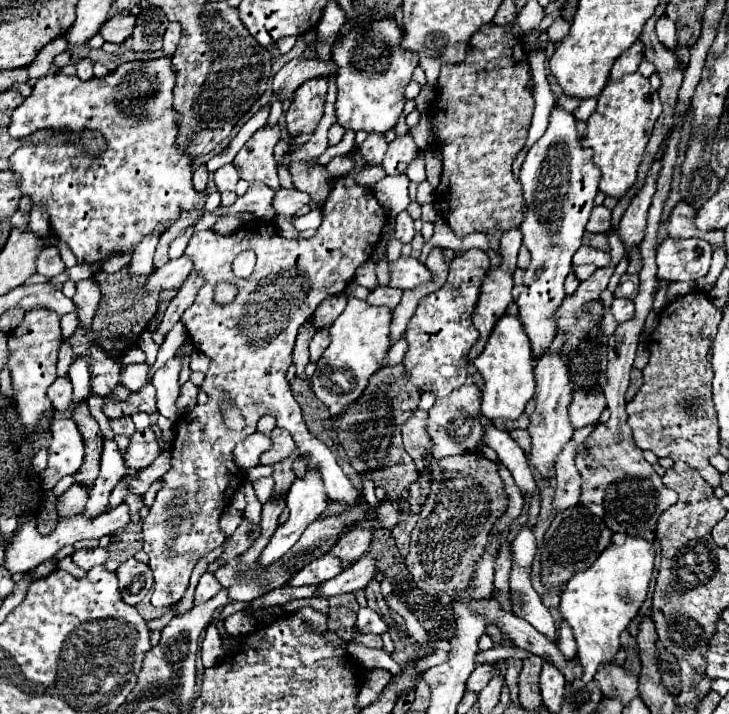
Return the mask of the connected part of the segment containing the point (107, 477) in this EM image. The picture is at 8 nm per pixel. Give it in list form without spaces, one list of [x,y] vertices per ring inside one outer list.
[[[104,440],[104,450],[102,450],[102,462],[100,462],[100,476],[96,478],[88,504],[82,512],[84,518],[96,518],[106,510],[108,496],[118,484],[118,480],[126,476],[122,454],[118,452],[118,446],[114,440]]]

